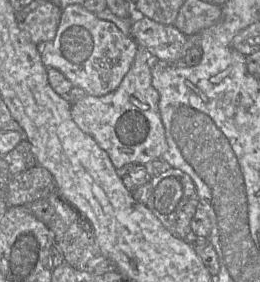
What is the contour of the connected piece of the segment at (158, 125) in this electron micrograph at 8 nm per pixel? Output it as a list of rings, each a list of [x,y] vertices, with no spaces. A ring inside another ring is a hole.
[[[138,45],[133,64],[116,90],[101,97],[86,95],[71,106],[73,121],[108,153],[116,169],[131,163],[152,163],[168,150],[159,112],[159,93],[152,85],[152,59],[148,51]],[[131,96],[147,104],[148,109],[134,106]]]

